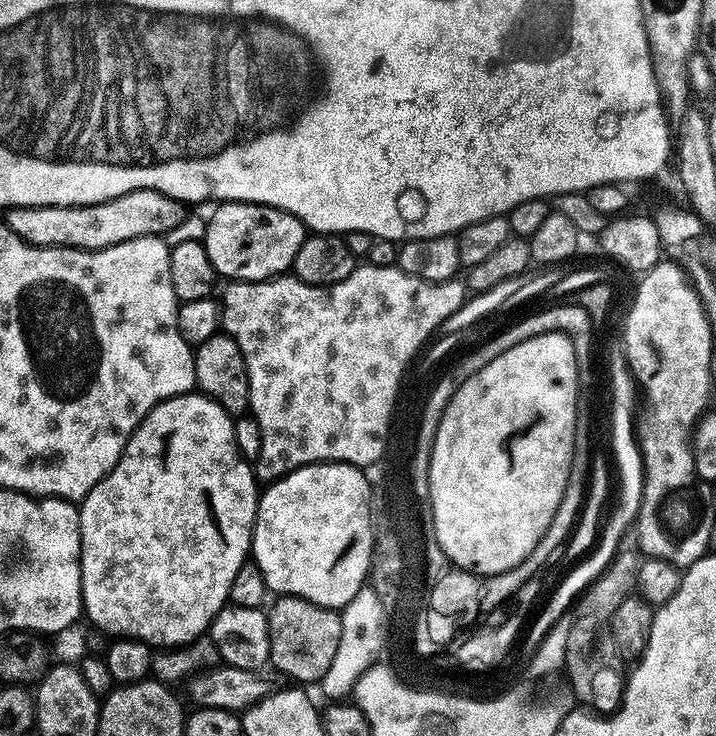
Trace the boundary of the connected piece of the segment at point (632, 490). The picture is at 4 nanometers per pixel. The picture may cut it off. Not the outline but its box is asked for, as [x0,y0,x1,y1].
[545,346,644,612]

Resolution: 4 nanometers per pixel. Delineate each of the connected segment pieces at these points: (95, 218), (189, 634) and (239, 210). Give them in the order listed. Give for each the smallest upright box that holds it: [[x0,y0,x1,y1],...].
[[25,188,161,251],[78,394,258,649],[203,202,306,281]]

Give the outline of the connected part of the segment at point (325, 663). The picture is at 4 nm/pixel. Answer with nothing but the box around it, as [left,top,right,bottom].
[266,596,342,686]

